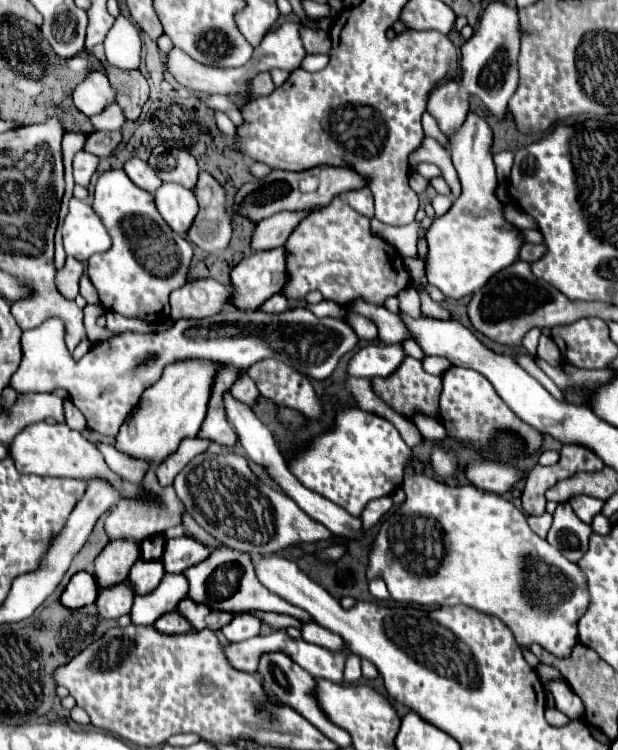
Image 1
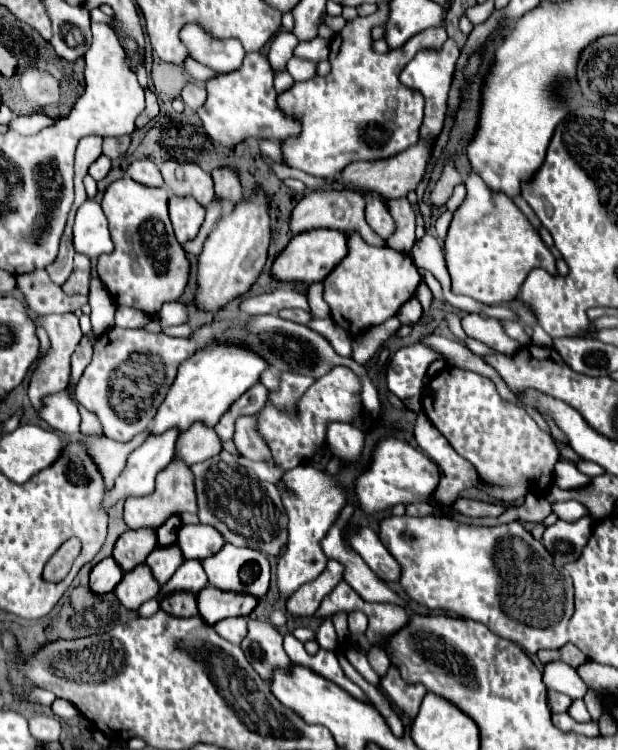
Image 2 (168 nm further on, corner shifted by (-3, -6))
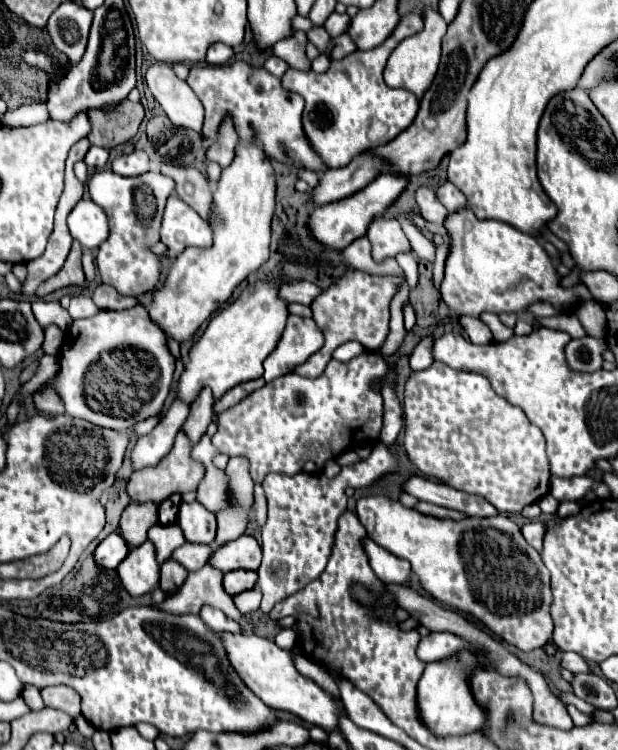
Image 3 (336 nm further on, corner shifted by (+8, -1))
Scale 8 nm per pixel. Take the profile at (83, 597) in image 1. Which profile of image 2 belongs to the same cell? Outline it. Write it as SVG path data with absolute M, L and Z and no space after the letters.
M106 558L102 562L98 562L92 572L90 572L90 590L94 590L94 594L108 594L114 590L114 586L122 580L122 570L120 566L112 560Z

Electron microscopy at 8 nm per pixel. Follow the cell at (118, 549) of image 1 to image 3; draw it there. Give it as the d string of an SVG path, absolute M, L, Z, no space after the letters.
M129 503L121 515L119 533L127 541L129 547L137 547L147 539L147 529L157 523L157 509L155 503Z

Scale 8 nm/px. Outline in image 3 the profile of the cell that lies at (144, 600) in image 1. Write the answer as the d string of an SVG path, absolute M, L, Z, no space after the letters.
M185 543L183 547L175 549L173 557L187 569L197 571L207 563L207 557L211 557L211 545L191 545Z

